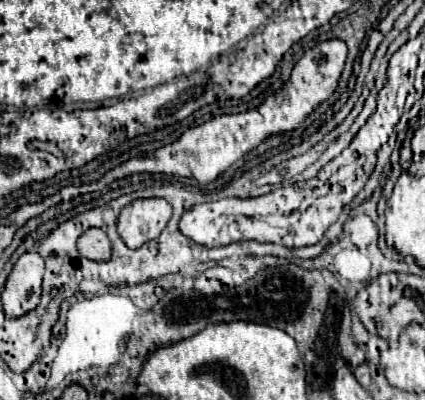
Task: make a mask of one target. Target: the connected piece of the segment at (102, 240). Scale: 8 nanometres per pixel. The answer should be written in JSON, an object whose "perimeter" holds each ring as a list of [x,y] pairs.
{"perimeter":[[[91,227],[77,239],[77,249],[83,257],[93,261],[107,261],[111,257],[111,241],[103,229]]]}

